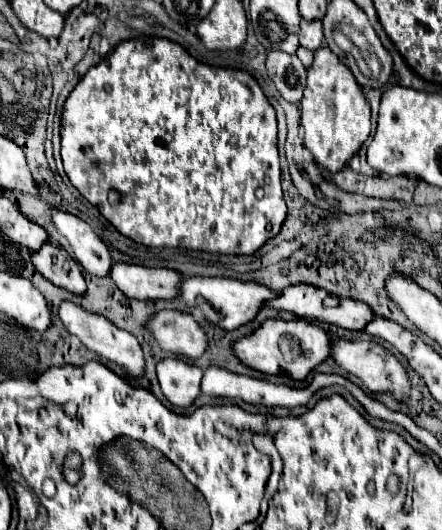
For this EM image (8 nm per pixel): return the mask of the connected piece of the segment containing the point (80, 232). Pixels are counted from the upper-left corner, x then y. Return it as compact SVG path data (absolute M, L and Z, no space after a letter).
M51 207L51 219L53 219L57 231L71 243L73 253L85 271L89 271L91 275L97 275L97 277L109 275L113 259L109 255L105 243L95 235L95 231L83 219L75 217L59 207Z

